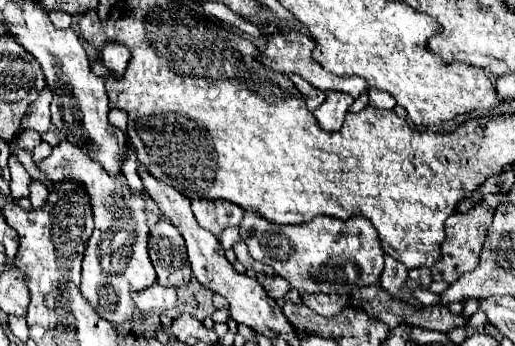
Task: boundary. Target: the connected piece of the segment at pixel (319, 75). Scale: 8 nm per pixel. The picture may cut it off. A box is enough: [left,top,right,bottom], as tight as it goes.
[261,30,369,98]

